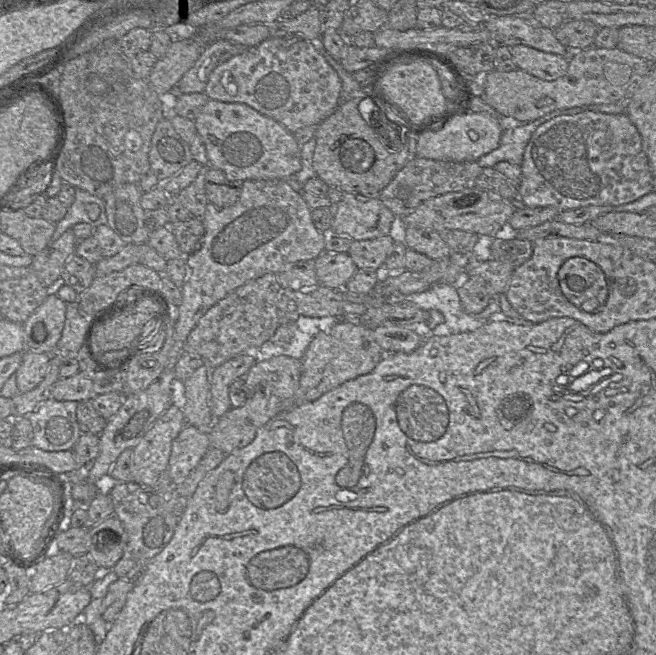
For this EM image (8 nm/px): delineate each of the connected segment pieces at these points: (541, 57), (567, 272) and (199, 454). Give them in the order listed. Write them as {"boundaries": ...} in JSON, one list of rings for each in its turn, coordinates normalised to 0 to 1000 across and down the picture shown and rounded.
{"boundaries":[[[[800,69],[776,73],[788,107],[796,107],[820,121],[845,124],[864,110],[866,85],[832,81]]],[[[890,392],[864,395],[851,414],[863,456],[895,478],[918,473],[927,455],[927,434],[918,411]]],[[[282,647],[264,673],[256,708],[262,734],[277,734],[303,708],[320,684],[319,663]]]]}

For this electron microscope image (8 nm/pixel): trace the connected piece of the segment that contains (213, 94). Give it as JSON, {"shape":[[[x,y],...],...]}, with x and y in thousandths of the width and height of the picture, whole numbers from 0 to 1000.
{"shape":[[[434,55],[410,56],[392,70],[370,75],[361,84],[334,98],[323,107],[311,142],[319,151],[372,157],[421,183],[448,205],[462,194],[485,192],[502,179],[520,157],[520,137],[517,116],[485,78],[482,64],[456,55]]]}

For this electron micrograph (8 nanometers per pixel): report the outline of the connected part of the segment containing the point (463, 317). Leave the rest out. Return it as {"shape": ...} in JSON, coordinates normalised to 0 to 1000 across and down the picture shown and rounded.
{"shape":[[[666,432],[646,446],[619,450],[623,460],[646,475],[663,472],[677,482],[686,510],[718,507],[739,490],[712,479],[701,461],[697,434]]]}

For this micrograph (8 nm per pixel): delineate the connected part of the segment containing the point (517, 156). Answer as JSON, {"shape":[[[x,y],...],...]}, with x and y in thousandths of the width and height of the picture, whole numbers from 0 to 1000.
{"shape":[[[954,156],[934,159],[909,159],[873,163],[866,166],[845,168],[828,179],[806,188],[779,183],[780,189],[770,194],[759,226],[736,237],[727,244],[735,256],[752,255],[759,247],[777,247],[794,253],[799,232],[814,200],[832,185],[855,176],[872,176],[889,169],[905,169],[924,174],[954,173]]]}

